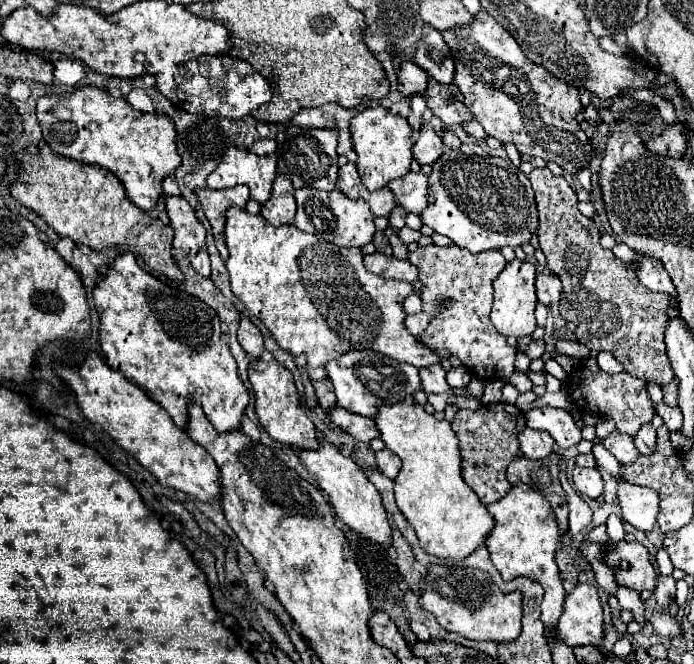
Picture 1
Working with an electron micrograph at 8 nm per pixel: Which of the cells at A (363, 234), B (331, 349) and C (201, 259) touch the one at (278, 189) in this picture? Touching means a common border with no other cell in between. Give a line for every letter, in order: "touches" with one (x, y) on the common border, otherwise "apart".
A: touches (296, 206)
B: touches (274, 224)
C: apart

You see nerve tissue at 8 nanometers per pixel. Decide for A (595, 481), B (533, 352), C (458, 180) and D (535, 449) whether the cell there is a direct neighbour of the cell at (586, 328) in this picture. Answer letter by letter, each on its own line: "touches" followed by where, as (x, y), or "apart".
A: apart
B: apart
C: touches (535, 203)
D: apart

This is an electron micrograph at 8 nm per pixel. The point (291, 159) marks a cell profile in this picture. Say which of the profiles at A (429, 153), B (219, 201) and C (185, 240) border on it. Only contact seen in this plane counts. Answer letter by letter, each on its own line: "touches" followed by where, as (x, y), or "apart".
A: apart
B: apart
C: apart

